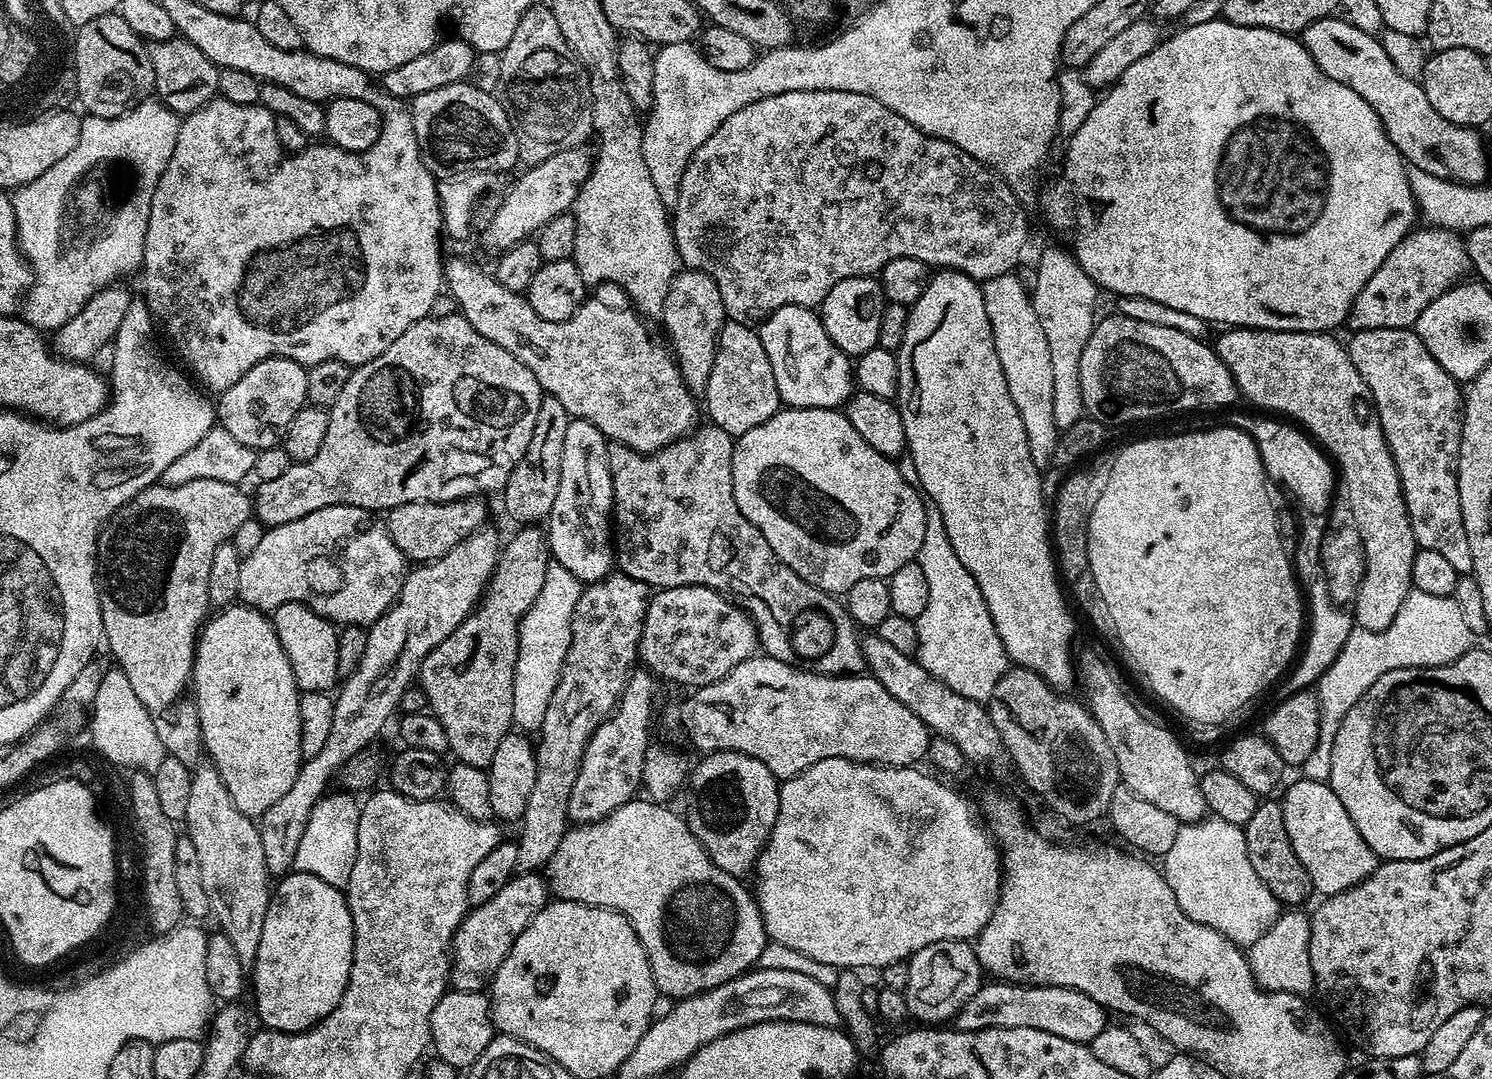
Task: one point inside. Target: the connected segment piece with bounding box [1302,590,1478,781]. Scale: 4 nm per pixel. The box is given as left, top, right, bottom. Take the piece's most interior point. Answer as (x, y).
(1429, 627)

